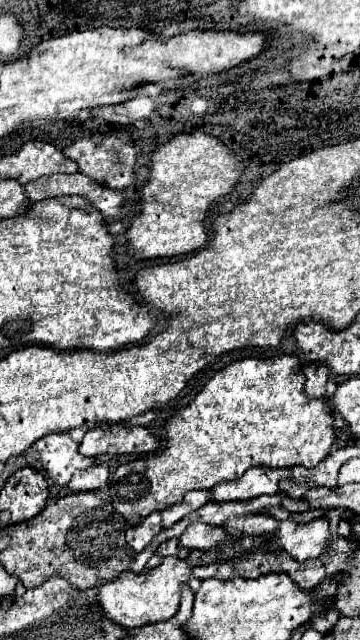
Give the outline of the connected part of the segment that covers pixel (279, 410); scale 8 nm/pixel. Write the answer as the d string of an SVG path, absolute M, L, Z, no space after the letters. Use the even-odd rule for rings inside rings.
M291 354L240 359L220 369L186 407L164 423L164 439L158 451L144 453L138 459L118 465L114 471L116 483L110 487L112 507L128 521L128 525L134 527L152 511L162 511L164 507L180 503L184 493L192 489L210 489L222 481L236 481L250 467L316 467L334 443L334 415L324 399L304 397L304 381L300 361Z

